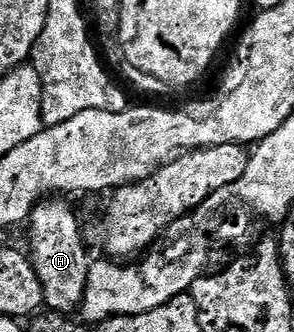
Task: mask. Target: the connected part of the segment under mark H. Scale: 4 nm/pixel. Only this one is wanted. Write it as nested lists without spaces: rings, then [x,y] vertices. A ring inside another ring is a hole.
[[[51,197],[31,208],[31,228],[27,231],[31,238],[29,258],[41,283],[46,310],[51,313],[71,313],[83,301],[89,258],[87,259],[87,247],[79,233],[79,221],[75,217],[74,209],[59,199],[62,198]]]

